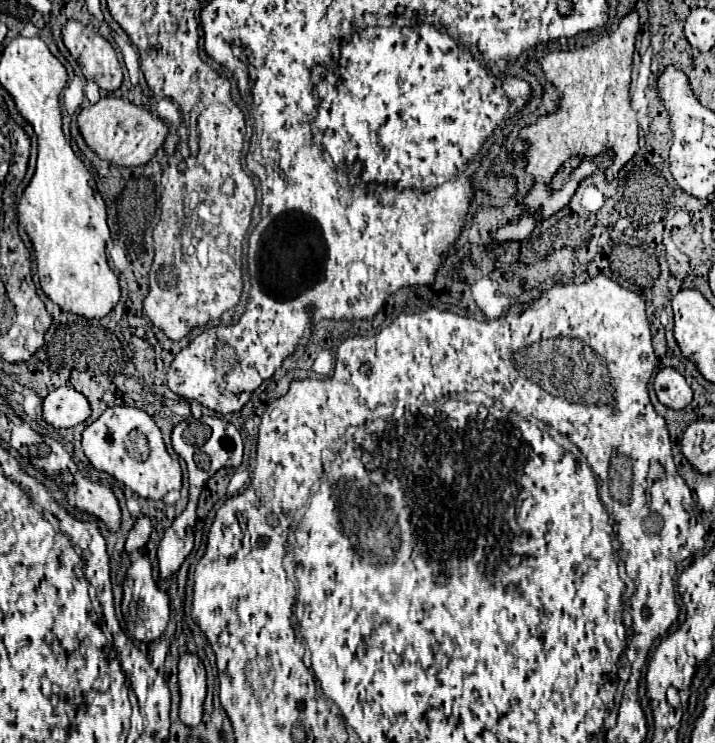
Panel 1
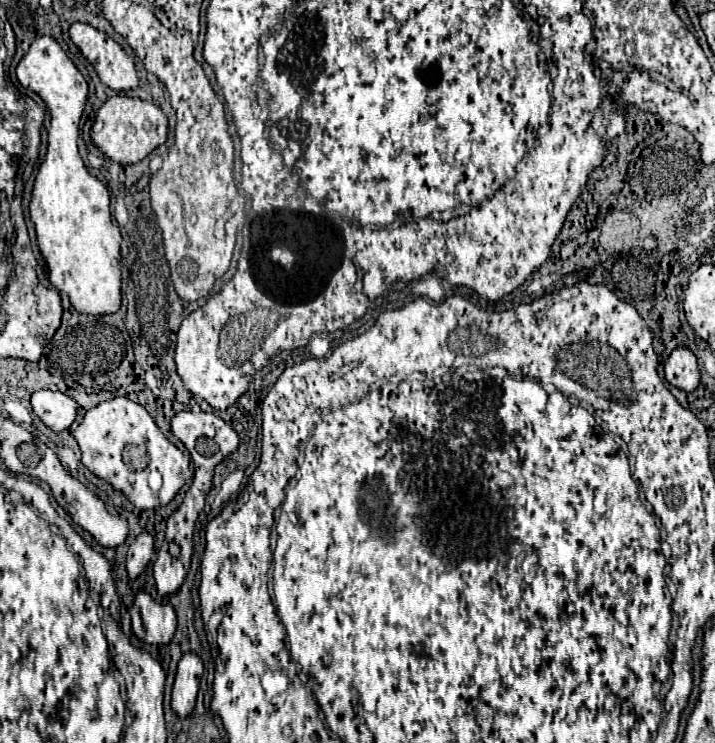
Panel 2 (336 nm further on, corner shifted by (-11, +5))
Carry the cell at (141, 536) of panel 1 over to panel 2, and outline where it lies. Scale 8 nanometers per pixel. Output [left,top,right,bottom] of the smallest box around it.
[127,533,153,579]

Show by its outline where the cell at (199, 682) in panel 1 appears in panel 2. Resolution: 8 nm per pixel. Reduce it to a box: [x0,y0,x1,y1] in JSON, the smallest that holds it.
[171,653,203,719]

